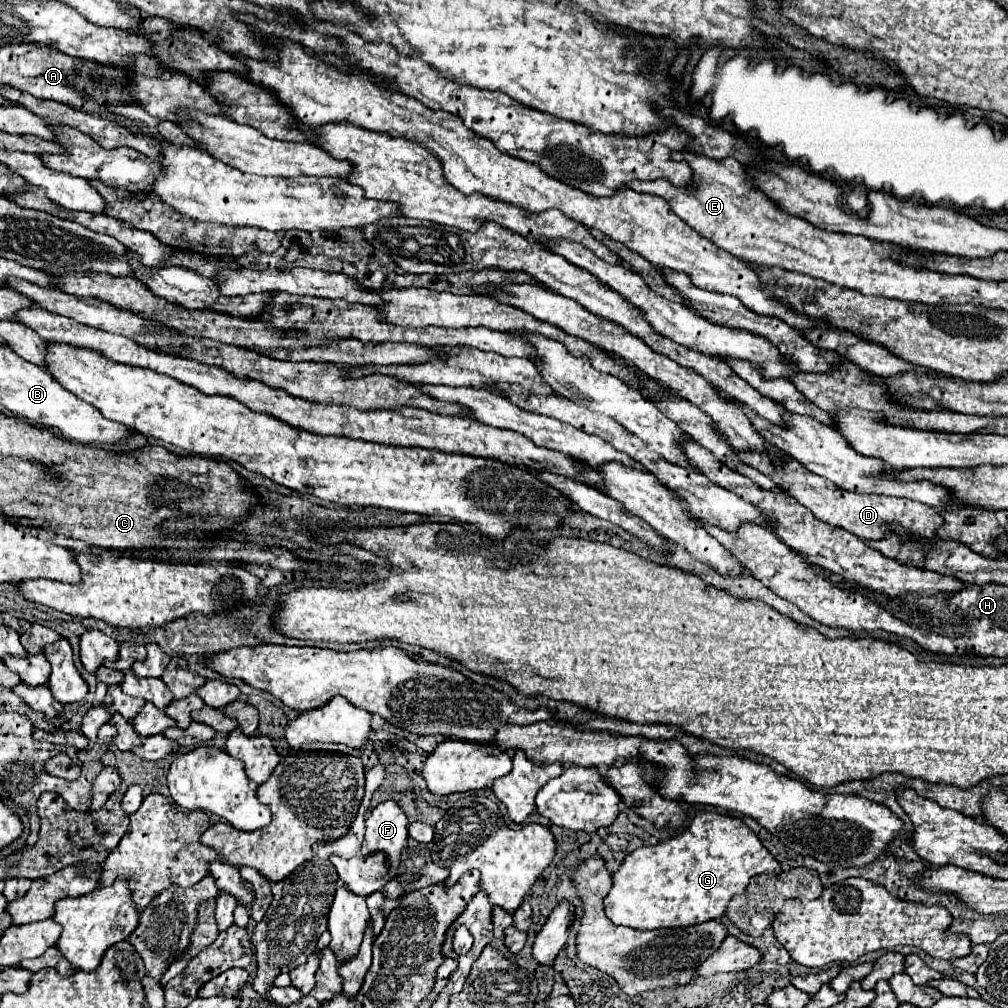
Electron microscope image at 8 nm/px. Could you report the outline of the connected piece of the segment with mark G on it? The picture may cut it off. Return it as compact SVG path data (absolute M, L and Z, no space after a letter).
M698 813L690 827L656 845L642 845L626 855L622 867L612 875L612 889L606 895L606 915L614 925L626 925L632 929L666 929L666 927L688 927L724 915L730 899L746 891L748 881L760 873L782 873L780 863L762 845L748 825L738 817L720 813Z

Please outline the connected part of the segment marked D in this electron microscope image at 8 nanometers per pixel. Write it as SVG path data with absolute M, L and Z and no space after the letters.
M738 453L738 457L744 463L756 467L760 473L768 475L778 487L786 489L798 503L808 507L816 519L820 519L828 525L848 529L852 535L856 535L860 539L880 541L888 533L894 533L890 527L892 523L902 525L906 533L912 533L920 539L934 539L938 527L944 525L942 515L934 507L928 507L928 505L912 501L912 499L900 499L900 497L888 497L888 495L866 495L866 493L854 493L854 491L840 489L830 479L810 473L804 465L800 465L794 459L786 459L784 467L774 467L772 459L762 453Z

